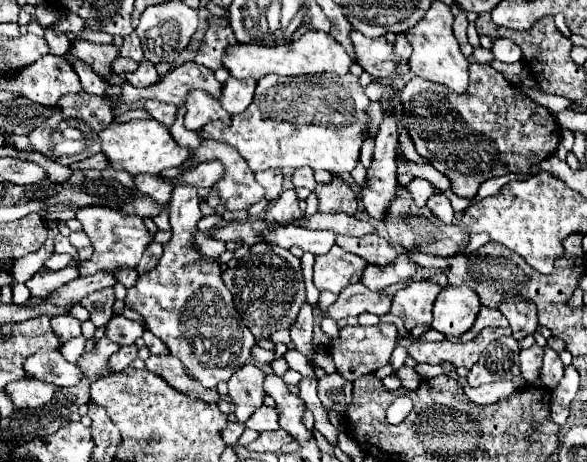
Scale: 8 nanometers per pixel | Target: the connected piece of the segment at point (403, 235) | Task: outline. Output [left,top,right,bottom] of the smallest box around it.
[384,185,468,257]

